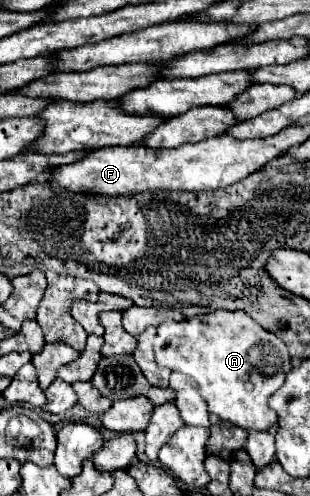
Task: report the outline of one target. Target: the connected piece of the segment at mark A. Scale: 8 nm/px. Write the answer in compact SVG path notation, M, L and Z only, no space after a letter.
M215 310L211 314L185 318L183 322L165 320L157 328L153 348L155 348L155 362L159 366L183 372L195 380L197 388L201 390L201 396L209 404L209 412L217 414L219 418L245 430L249 428L263 430L277 422L277 414L267 406L267 398L285 382L285 376L291 370L291 358L285 342L275 334L267 332L265 328L261 328L247 312Z

